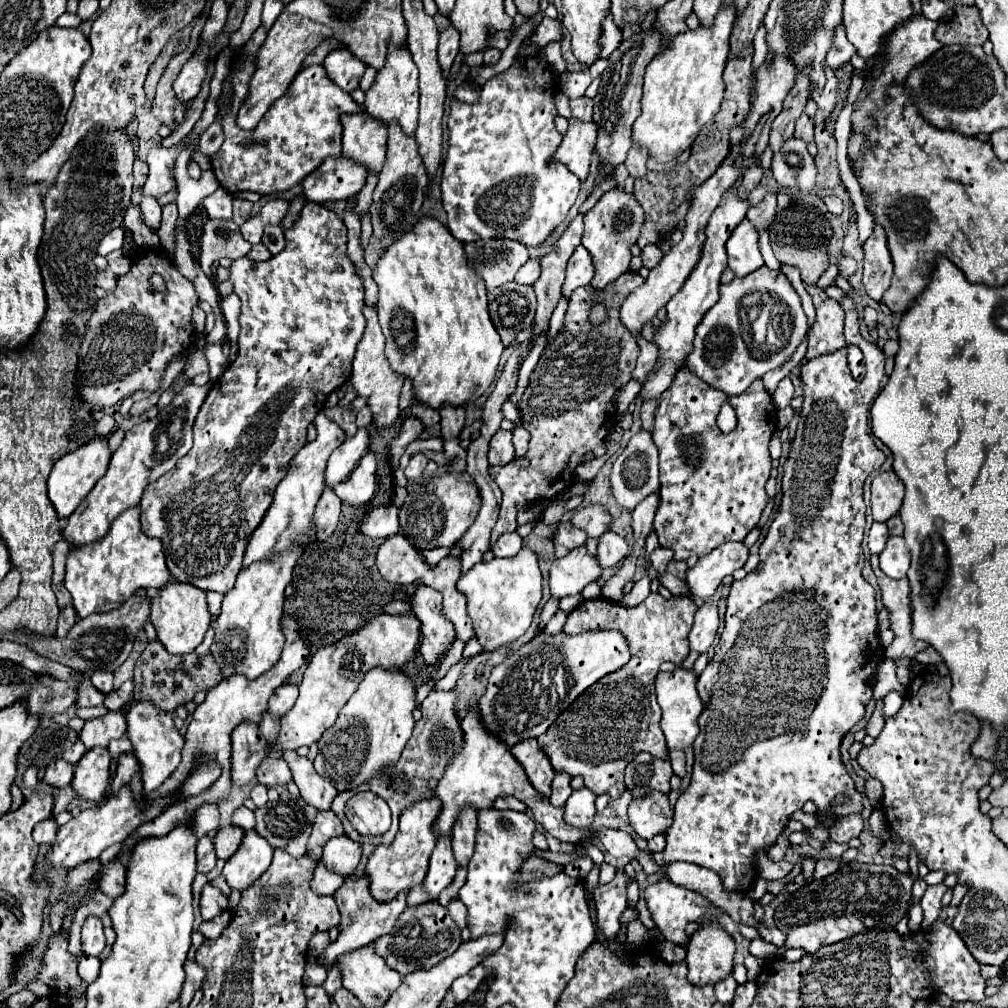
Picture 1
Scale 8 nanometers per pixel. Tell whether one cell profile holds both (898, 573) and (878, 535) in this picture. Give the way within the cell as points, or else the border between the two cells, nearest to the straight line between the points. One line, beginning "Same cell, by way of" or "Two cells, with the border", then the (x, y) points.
Two cells, with the border (880, 556), (880, 553), (882, 553), (882, 551), (886, 548), (888, 539), (891, 536)

